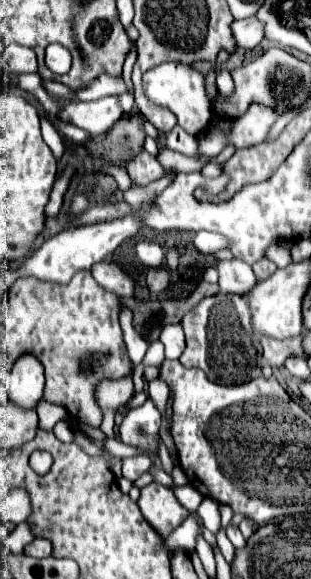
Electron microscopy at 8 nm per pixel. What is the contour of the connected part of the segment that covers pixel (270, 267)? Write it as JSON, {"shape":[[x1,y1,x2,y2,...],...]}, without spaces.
{"shape":[[260,258,258,262,252,264,252,268,254,268,254,274,258,276,258,280,266,280,266,278,270,278,276,272,278,266,274,262,266,260,266,258]]}

